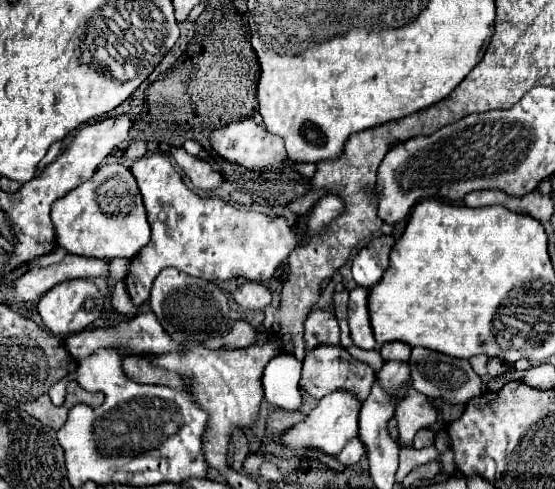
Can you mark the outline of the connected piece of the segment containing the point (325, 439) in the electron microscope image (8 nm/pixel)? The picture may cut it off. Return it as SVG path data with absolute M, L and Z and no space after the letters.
M335 391L327 397L323 397L317 407L305 417L305 421L297 423L289 431L281 435L281 443L289 449L317 449L323 451L325 455L337 455L353 437L359 435L359 409L361 405L357 403L357 397L351 393L341 393Z

